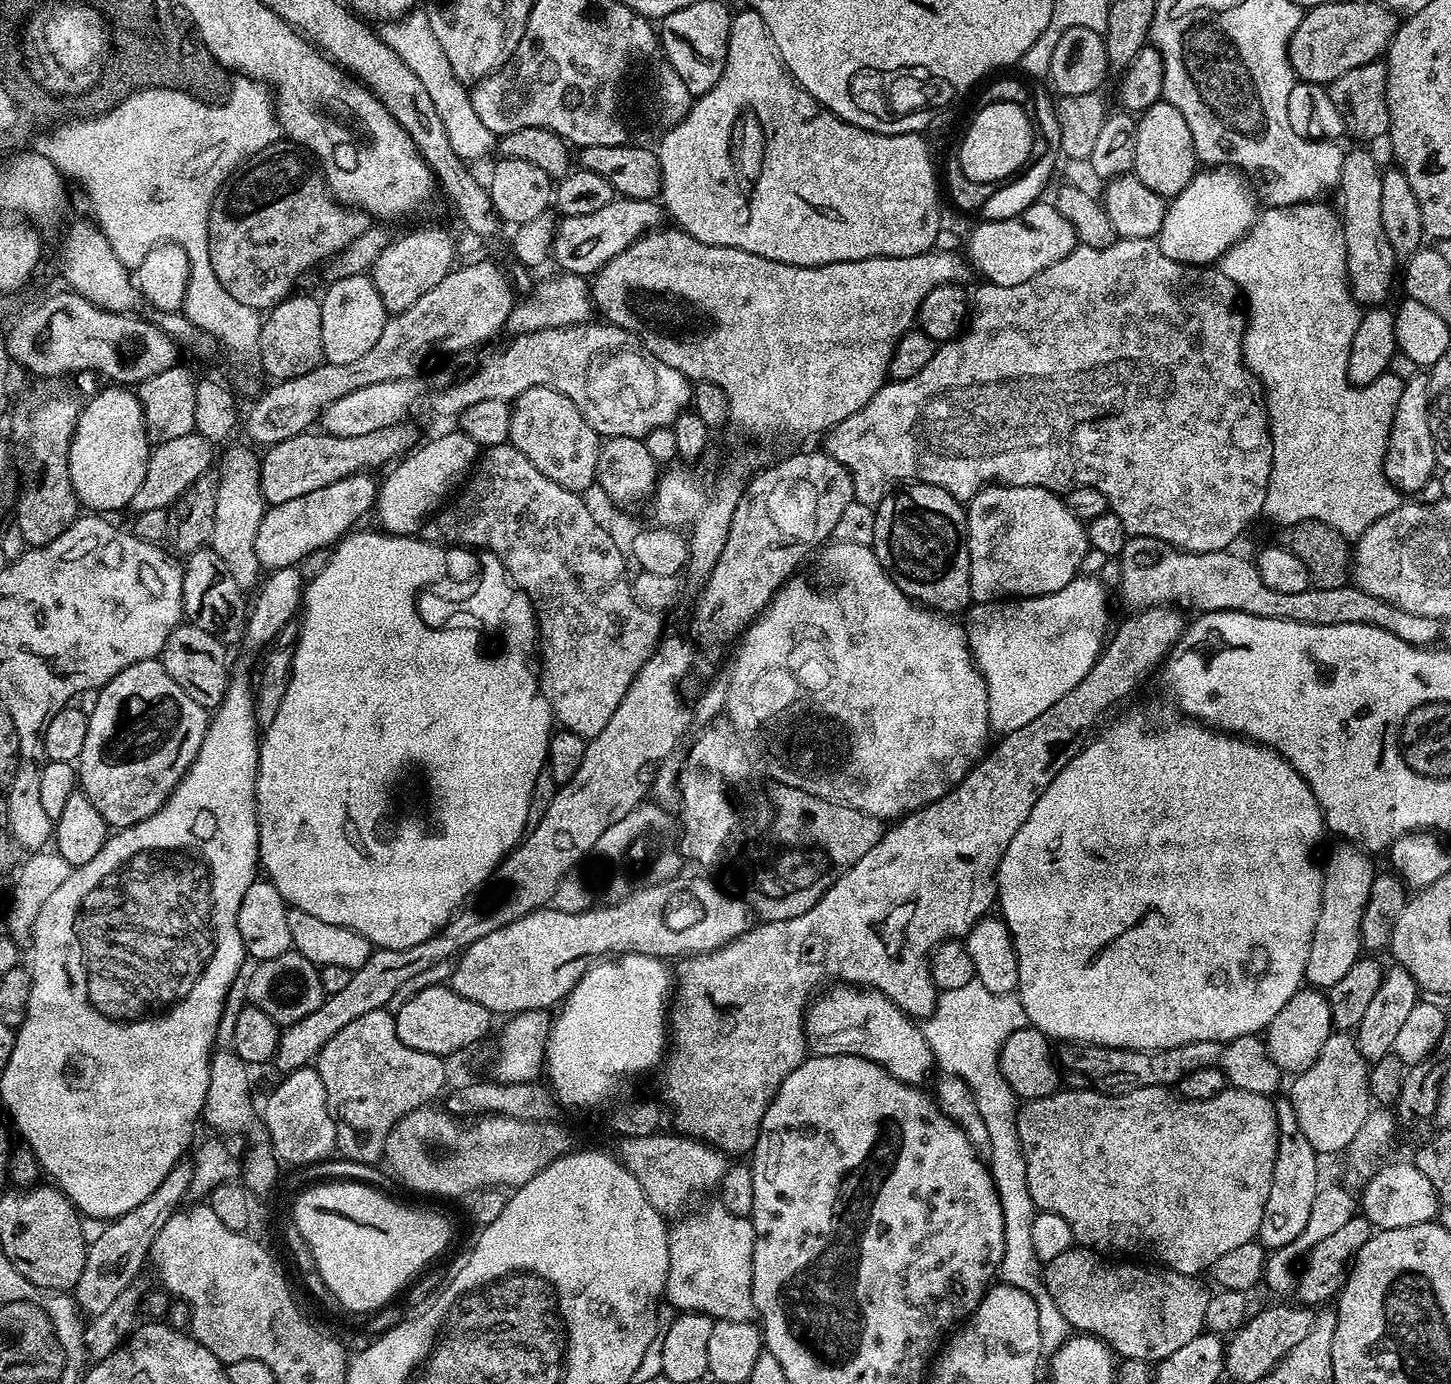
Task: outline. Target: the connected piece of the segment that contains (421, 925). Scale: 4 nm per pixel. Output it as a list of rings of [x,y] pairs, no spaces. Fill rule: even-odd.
[[[375,530],[376,532],[360,531],[353,531],[331,549],[332,557],[325,562],[324,569],[309,584],[307,581],[302,592],[302,615],[299,617],[299,620],[301,619],[300,637],[297,638],[296,644],[294,643],[292,648],[290,686],[286,686],[286,698],[282,698],[282,706],[278,709],[274,722],[270,722],[270,726],[263,729],[260,742],[260,761],[256,771],[259,867],[262,869],[263,875],[271,880],[272,885],[278,890],[278,894],[282,894],[282,898],[292,908],[306,910],[306,914],[311,914],[314,918],[322,918],[322,922],[331,922],[333,926],[346,926],[350,930],[362,934],[377,949],[413,948],[441,931],[453,913],[461,907],[459,904],[467,898],[468,892],[474,891],[480,883],[481,887],[495,872],[496,865],[520,843],[528,822],[530,794],[534,790],[534,782],[538,778],[538,774],[545,771],[546,768],[548,742],[554,733],[554,717],[552,708],[548,705],[547,695],[542,691],[537,669],[534,667],[534,645],[538,640],[536,613],[532,611],[532,603],[528,595],[508,579],[502,562],[494,553],[473,550],[467,546],[449,546],[442,554],[442,570],[440,570],[440,562],[438,562],[438,566],[434,570],[422,574],[420,578],[416,578],[416,574],[412,574],[410,576],[412,580],[408,580],[408,544],[412,542],[412,536],[390,536],[380,530]]]

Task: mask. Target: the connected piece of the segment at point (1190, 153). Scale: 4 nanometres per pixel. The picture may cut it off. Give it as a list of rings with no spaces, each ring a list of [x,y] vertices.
[[[1157,102],[1145,112],[1139,113],[1136,137],[1138,142],[1134,146],[1132,172],[1140,179],[1142,186],[1148,186],[1150,190],[1154,190],[1154,194],[1165,198],[1186,190],[1188,183],[1196,177],[1198,161],[1190,126],[1186,126],[1186,118],[1178,114],[1176,107],[1167,102]]]

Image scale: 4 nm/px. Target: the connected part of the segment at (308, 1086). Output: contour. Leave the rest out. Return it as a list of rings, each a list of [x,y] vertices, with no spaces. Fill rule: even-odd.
[[[307,1066],[294,1069],[283,1077],[284,1081],[273,1090],[265,1102],[262,1104],[262,1128],[266,1133],[266,1139],[272,1145],[272,1151],[285,1165],[303,1166],[316,1164],[329,1159],[337,1151],[336,1146],[336,1123],[332,1121],[332,1115],[326,1102],[326,1086],[322,1086],[322,1078],[316,1072],[315,1067]]]

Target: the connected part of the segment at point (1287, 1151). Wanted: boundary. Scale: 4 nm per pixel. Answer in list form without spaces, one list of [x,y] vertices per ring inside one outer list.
[[[1286,1096],[1280,1098],[1282,1097],[1274,1102],[1277,1128],[1274,1178],[1271,1179],[1270,1195],[1266,1198],[1265,1213],[1262,1214],[1258,1234],[1259,1244],[1272,1252],[1289,1245],[1298,1238],[1299,1234],[1302,1234],[1302,1229],[1306,1226],[1311,1199],[1304,1187],[1294,1186],[1294,1170],[1312,1170],[1318,1160],[1318,1153],[1310,1146],[1310,1142],[1298,1126],[1297,1114],[1294,1113],[1291,1099]]]

